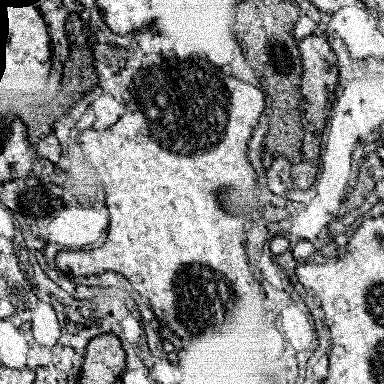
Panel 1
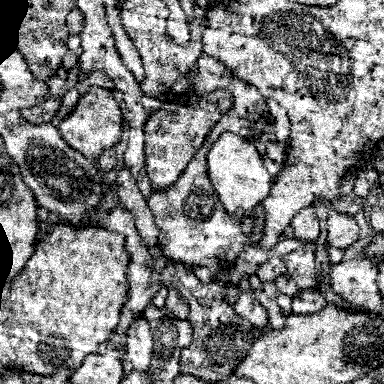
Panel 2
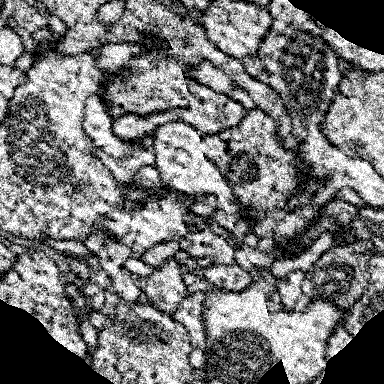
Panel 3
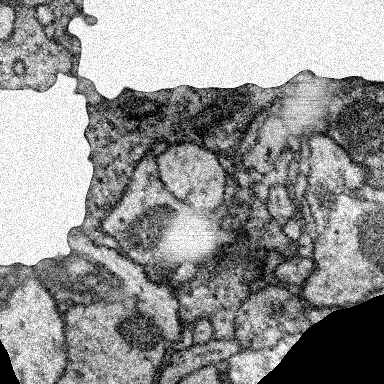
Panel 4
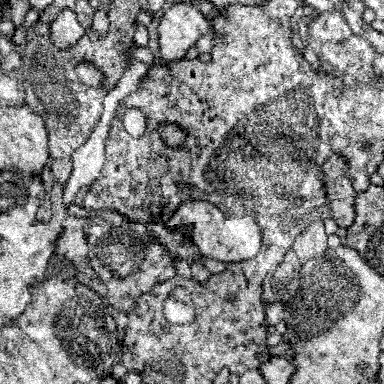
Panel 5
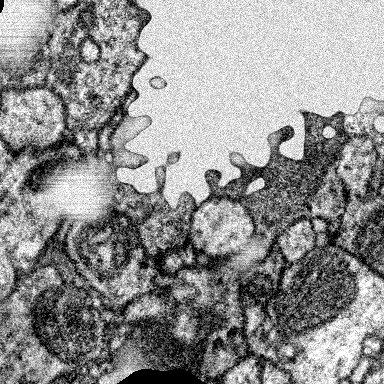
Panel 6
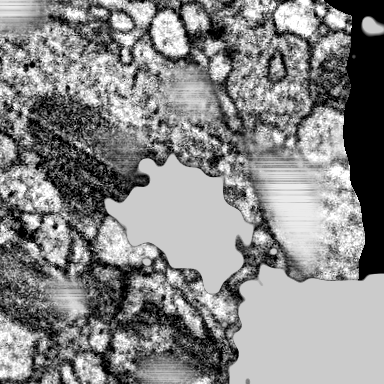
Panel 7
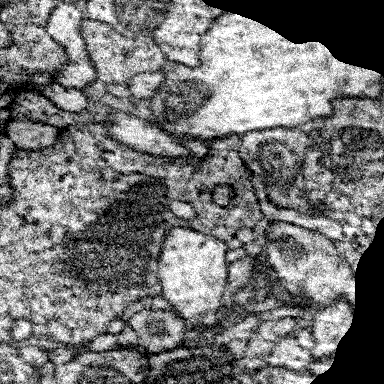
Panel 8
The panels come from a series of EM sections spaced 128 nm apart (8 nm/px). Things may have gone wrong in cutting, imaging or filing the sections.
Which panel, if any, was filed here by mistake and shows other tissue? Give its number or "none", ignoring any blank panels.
1

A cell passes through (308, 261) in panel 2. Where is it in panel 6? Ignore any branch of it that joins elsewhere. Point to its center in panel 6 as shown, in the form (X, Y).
(254, 315)

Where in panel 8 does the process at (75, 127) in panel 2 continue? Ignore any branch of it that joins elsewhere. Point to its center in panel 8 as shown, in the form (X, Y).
(179, 35)

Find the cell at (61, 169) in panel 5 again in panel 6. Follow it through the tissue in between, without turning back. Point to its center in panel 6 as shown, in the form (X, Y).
(87, 139)

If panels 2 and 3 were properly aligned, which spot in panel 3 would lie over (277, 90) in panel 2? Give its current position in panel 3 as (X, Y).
(87, 132)

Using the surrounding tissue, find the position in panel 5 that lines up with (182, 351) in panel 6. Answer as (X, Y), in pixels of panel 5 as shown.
(195, 360)

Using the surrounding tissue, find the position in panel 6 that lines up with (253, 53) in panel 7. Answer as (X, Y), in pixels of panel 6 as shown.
(113, 39)

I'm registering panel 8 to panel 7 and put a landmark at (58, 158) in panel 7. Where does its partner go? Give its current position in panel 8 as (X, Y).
(86, 288)

